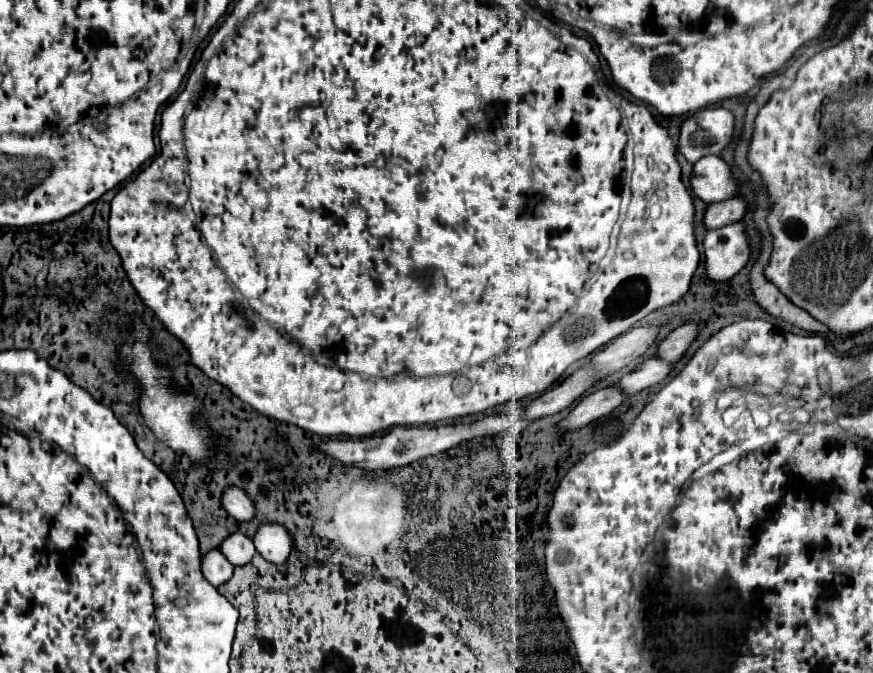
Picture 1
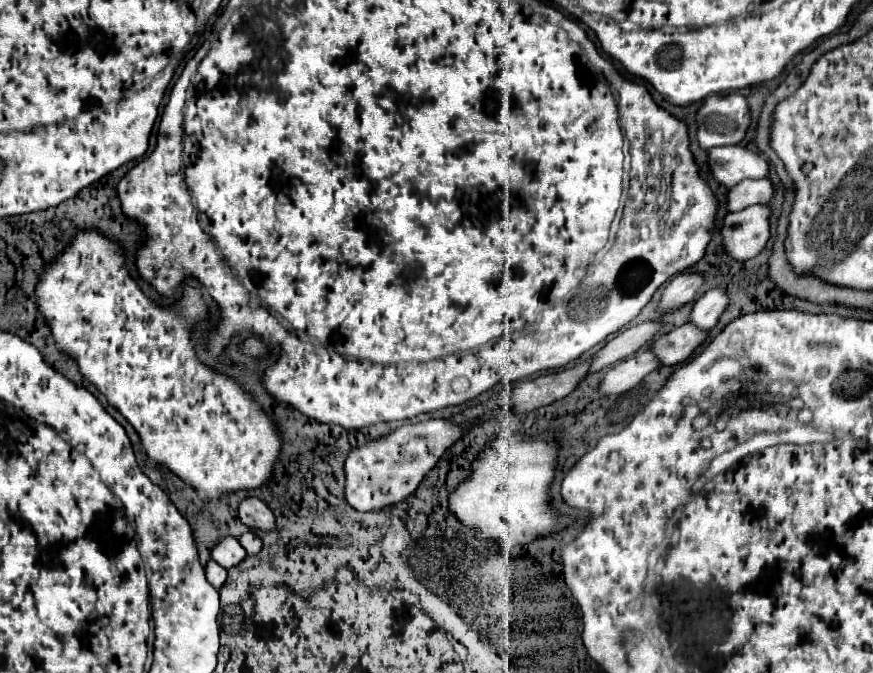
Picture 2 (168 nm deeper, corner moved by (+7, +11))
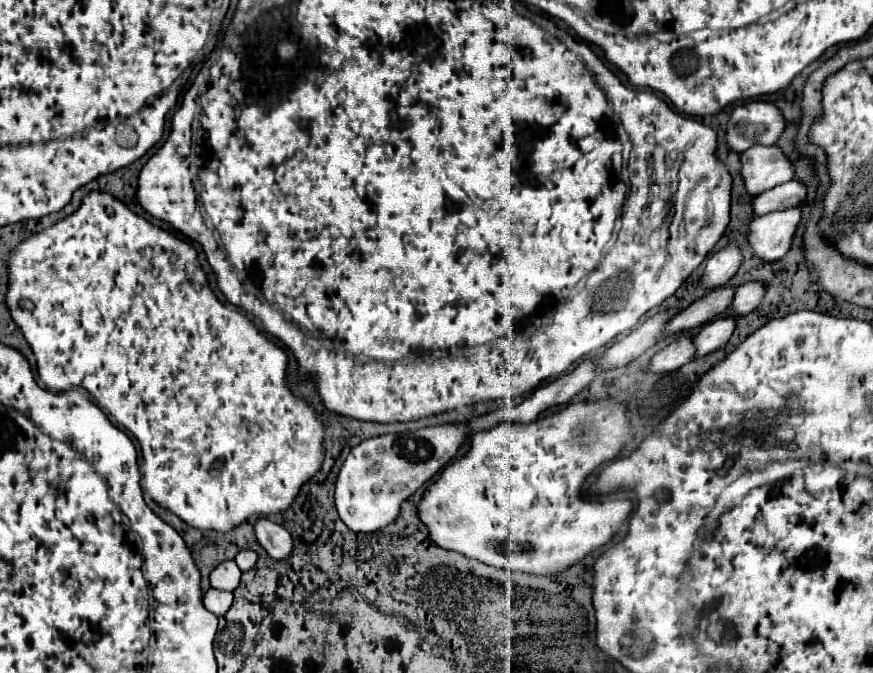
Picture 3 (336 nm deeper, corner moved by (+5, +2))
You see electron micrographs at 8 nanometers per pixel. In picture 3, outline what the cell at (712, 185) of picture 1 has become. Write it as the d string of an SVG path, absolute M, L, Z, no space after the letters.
M754 145L742 153L742 177L752 195L764 193L794 177L794 163L778 145Z

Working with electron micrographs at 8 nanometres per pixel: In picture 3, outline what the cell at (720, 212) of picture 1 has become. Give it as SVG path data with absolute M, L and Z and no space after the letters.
M788 181L784 185L778 185L774 189L768 189L754 197L754 213L766 215L772 211L784 211L790 207L796 207L804 201L806 187L800 181Z

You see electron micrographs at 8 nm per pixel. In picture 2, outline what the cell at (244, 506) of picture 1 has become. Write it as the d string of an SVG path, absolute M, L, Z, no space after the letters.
M244 498L238 504L238 518L254 528L254 530L272 530L274 528L274 514L260 498Z

